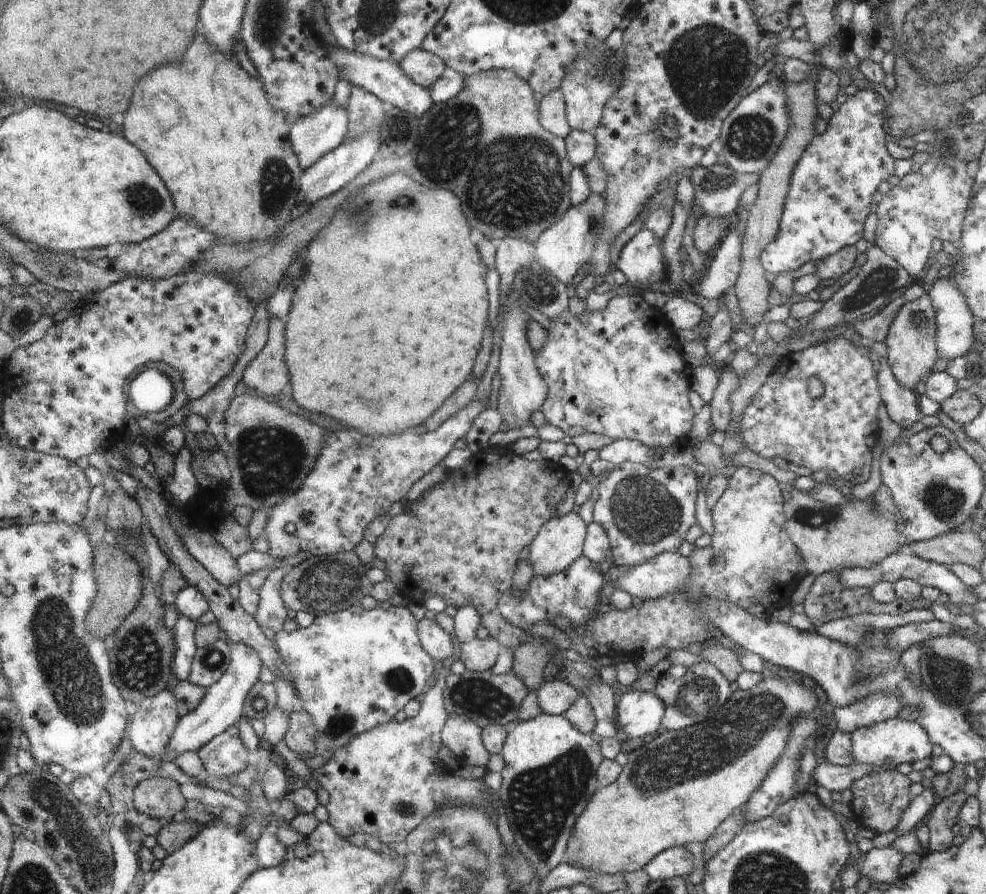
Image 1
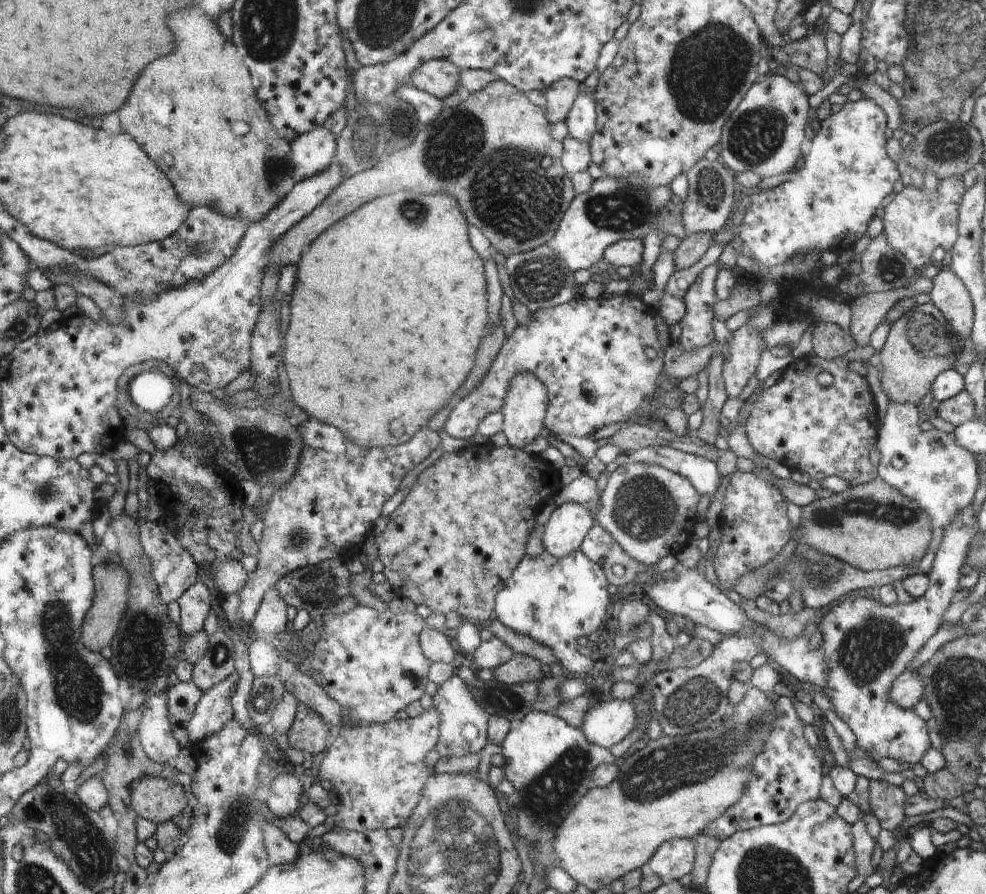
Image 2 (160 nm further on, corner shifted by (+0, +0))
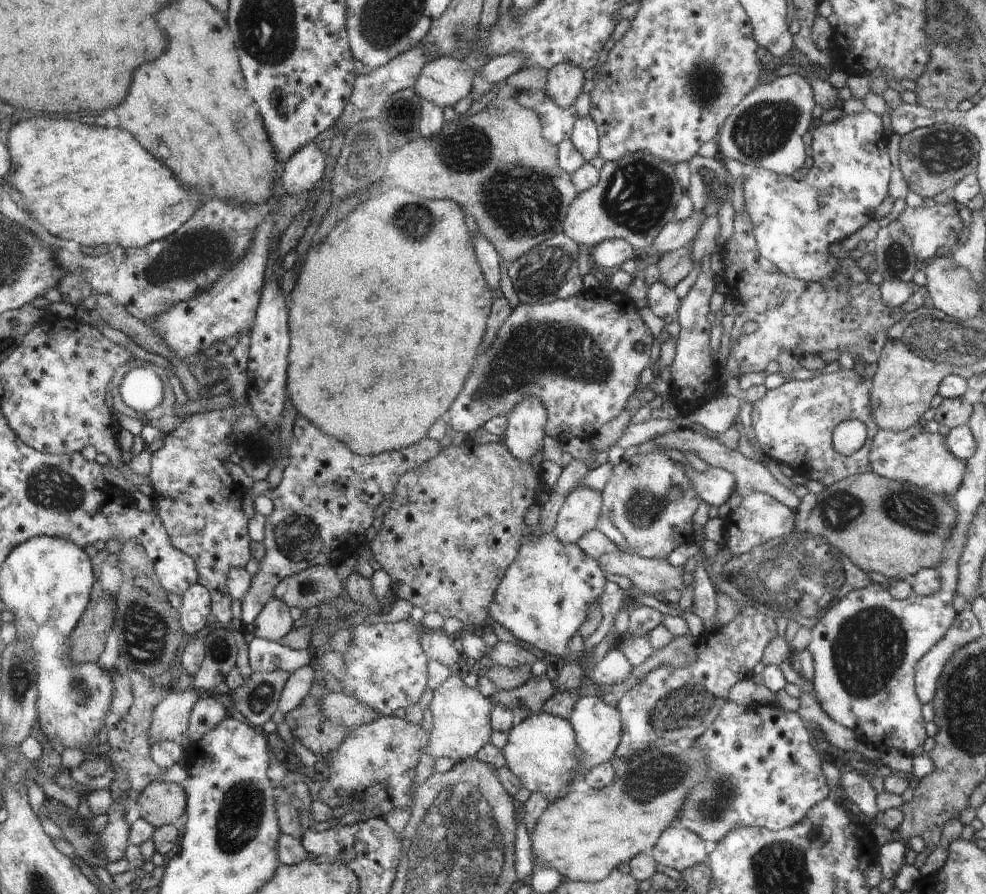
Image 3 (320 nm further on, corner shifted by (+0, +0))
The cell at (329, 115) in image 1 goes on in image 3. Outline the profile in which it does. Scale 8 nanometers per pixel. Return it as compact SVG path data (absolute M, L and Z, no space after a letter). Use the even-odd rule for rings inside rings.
M315 143L306 144L306 147L297 151L292 159L282 166L283 188L290 195L307 194L324 176L324 170L328 170L324 162L324 154L318 150Z

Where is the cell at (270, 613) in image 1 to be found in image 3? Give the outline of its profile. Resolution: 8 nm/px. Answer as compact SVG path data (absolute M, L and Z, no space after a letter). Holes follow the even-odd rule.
M274 596L264 604L254 624L256 637L278 642L293 628L289 607Z

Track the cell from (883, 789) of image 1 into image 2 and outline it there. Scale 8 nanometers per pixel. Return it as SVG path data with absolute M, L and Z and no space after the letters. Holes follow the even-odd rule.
M870 781L871 812L878 818L882 828L892 833L904 820L906 796L901 786L896 787L885 781Z

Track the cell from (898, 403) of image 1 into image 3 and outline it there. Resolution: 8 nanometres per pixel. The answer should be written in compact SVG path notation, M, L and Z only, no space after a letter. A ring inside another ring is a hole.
M924 427L906 428L902 432L878 430L870 452L872 471L894 482L903 482L924 488L934 496L952 499L962 486L966 474L966 460L960 460L946 446L946 437L931 434Z

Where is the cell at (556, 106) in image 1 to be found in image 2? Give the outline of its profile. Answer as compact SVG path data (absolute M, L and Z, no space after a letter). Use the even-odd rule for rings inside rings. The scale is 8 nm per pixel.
M564 77L544 91L547 98L547 104L544 107L545 115L551 125L568 118L573 104L578 100L578 88L580 84L577 80Z

